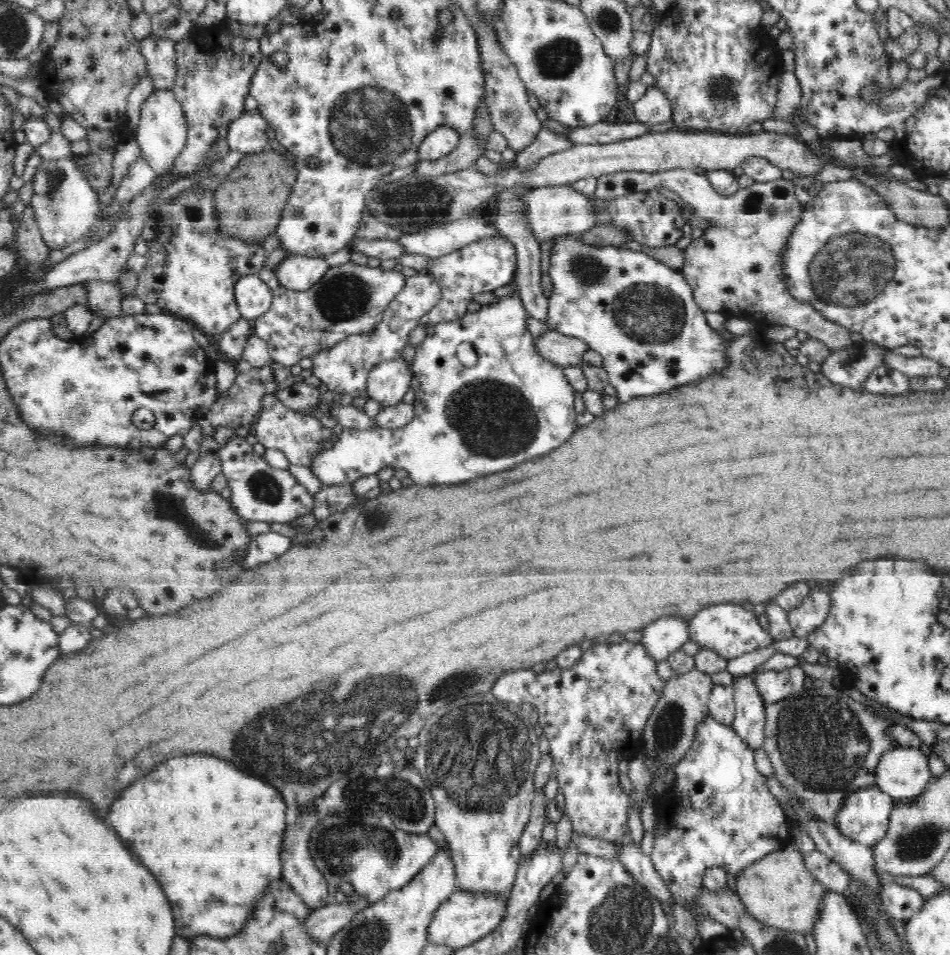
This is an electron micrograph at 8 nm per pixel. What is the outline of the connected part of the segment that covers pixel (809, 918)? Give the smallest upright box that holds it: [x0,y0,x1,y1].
[736,844,826,934]

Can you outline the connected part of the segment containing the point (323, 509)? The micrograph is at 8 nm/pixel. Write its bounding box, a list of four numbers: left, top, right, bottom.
[311,486,359,521]

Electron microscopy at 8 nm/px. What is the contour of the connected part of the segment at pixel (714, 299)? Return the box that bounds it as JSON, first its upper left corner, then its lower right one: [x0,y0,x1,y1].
[594,168,855,350]

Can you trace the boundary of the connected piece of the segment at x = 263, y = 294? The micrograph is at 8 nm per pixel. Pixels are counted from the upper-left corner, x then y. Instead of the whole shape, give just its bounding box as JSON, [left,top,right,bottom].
[235,274,273,319]

